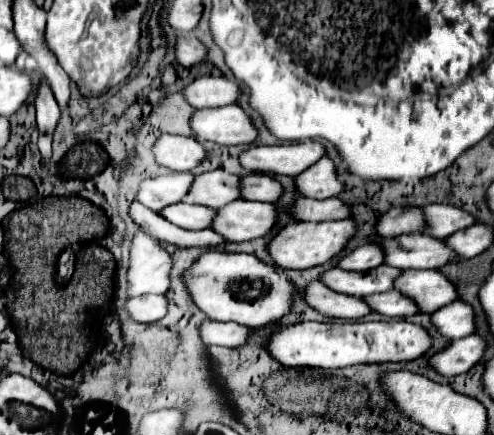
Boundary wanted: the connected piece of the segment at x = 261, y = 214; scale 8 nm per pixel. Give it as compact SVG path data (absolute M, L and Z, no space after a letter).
M235 199L215 211L211 229L225 241L249 241L265 237L275 219L277 213L271 203Z

